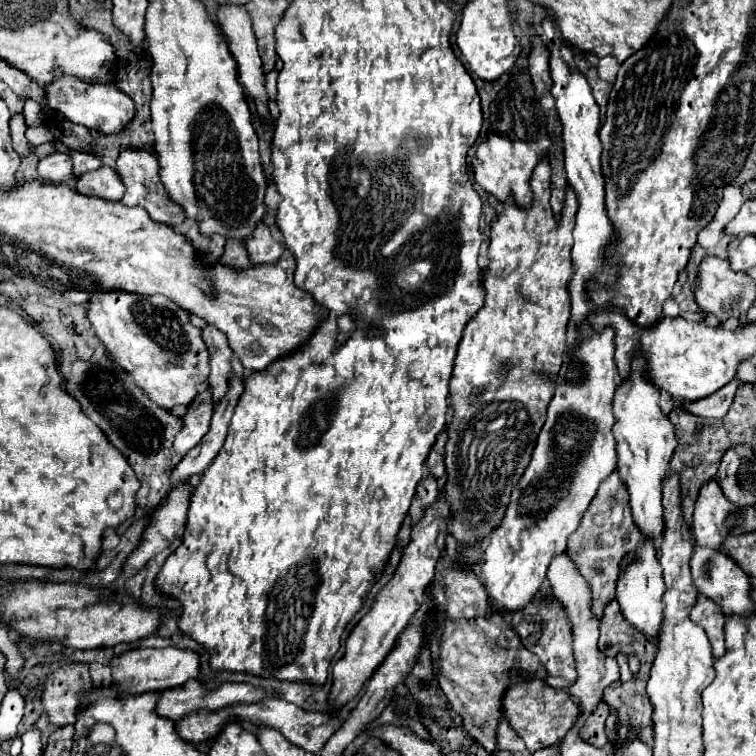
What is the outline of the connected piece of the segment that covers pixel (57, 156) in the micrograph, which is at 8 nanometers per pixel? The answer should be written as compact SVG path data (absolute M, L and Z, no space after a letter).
M54 152L54 154L46 156L44 160L40 160L38 174L42 180L56 182L56 184L76 180L74 170L72 170L72 158L68 154L62 154L62 152Z

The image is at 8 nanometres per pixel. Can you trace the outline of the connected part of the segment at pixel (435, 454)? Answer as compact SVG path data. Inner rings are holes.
M442 432L436 440L436 444L432 446L430 450L430 456L428 456L428 472L434 476L434 478L440 478L444 476L444 444L446 444L446 432Z

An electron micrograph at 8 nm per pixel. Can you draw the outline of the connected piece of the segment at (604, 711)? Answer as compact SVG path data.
M602 702L596 708L596 712L592 714L592 718L588 718L588 724L584 724L584 728L582 728L584 740L588 740L590 744L596 744L598 748L602 748L608 742L608 736L604 730L604 722L606 722L608 714L610 714L610 708L606 702Z

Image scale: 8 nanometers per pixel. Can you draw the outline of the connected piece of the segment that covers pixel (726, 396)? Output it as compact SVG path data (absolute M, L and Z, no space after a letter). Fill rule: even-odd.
M734 378L730 384L726 384L724 388L720 388L720 392L714 392L712 396L704 398L704 400L696 400L692 404L684 402L684 408L688 408L688 412L704 416L704 418L722 418L726 414L726 410L730 408L736 390L742 386L742 382L738 378Z

